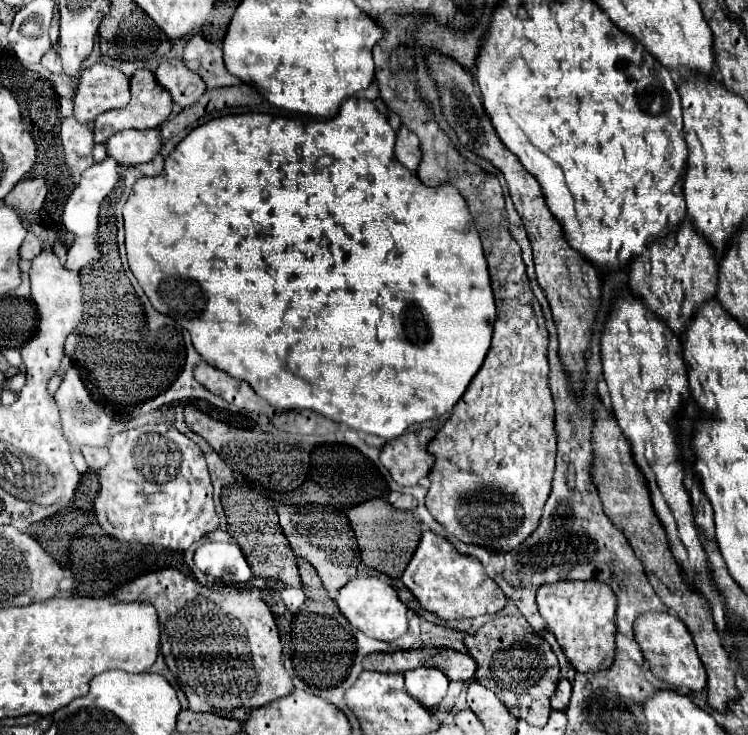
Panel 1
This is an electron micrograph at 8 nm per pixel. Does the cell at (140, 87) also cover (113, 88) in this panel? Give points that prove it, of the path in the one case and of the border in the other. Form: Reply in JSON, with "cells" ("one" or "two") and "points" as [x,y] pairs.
{"cells":"two","points":[[94,122],[99,115],[113,109],[125,108],[129,104],[131,100],[130,78]]}

